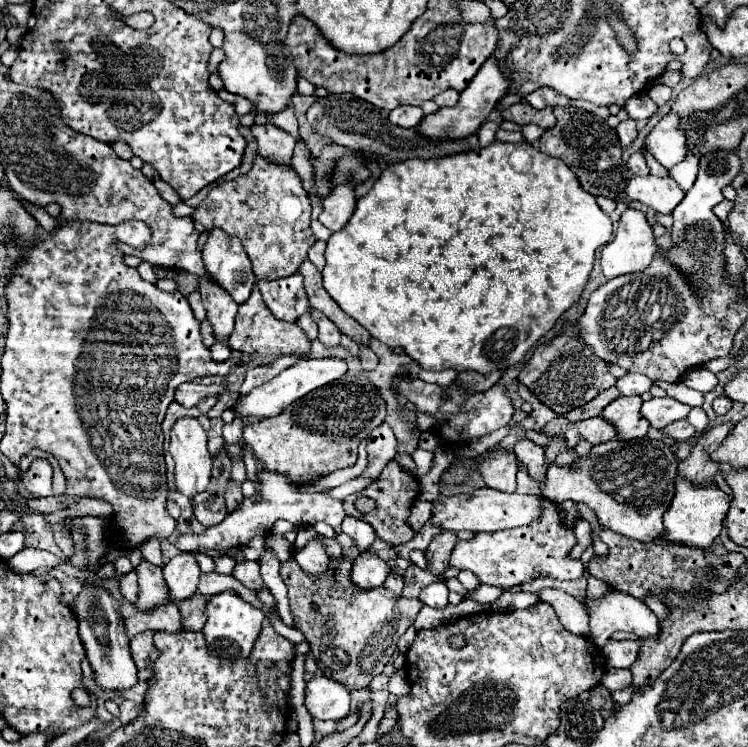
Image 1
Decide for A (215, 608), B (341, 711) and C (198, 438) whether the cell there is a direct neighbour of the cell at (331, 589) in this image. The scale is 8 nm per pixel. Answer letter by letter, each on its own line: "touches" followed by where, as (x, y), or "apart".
A: apart
B: touches (335, 680)
C: apart

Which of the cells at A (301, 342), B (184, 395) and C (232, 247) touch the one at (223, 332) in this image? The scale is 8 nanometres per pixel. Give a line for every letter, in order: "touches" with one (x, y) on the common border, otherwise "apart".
A: touches (234, 322)
B: apart
C: touches (222, 289)

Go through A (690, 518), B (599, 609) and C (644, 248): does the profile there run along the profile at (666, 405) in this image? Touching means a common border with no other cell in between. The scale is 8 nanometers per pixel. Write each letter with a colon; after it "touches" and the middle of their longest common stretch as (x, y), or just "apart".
A: apart
B: apart
C: apart

